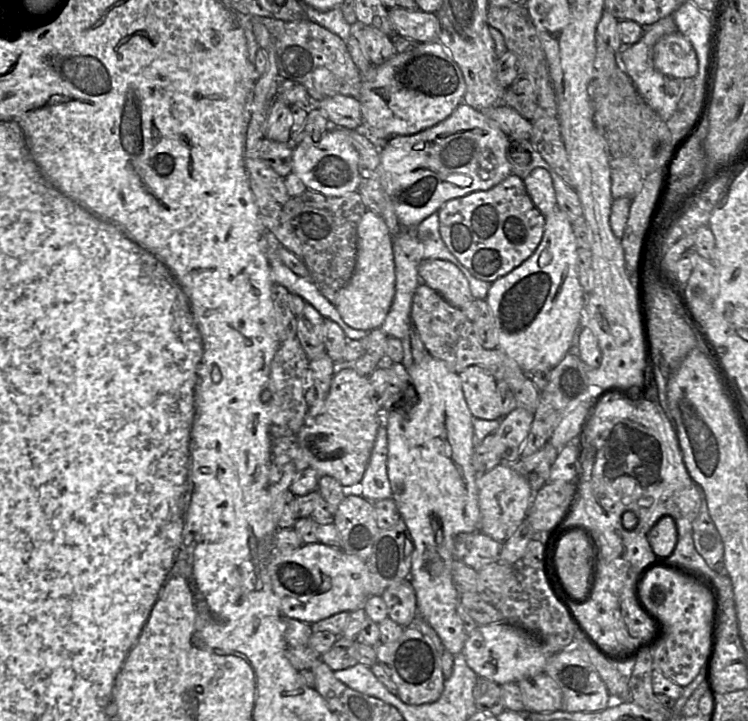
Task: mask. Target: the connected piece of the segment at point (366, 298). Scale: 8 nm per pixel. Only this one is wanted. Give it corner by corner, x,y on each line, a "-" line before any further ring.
367,209
357,228
357,252
353,274
339,291
335,307
343,321
351,328
372,331
380,328
389,312
395,294
395,264
393,235
386,223

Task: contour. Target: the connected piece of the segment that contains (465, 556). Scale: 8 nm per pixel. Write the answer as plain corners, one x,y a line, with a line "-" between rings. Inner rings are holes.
482,531
459,533
454,538
453,556
476,571
500,560
503,542
498,542

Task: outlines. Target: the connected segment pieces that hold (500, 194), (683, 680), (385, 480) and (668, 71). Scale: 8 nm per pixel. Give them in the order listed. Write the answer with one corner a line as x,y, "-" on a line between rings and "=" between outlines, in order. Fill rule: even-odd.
514,174
487,191
449,200
438,215
440,235
448,250
474,277
490,284
535,252
545,226
545,216
535,207
523,180
=
659,564
646,574
640,594
644,604
658,619
658,633
652,648
653,669
684,688
710,660
718,603
717,589
701,574
675,565
=
384,420
378,430
367,468
360,483
361,496
373,503
378,500
392,498
387,459
387,429
=
678,31
658,40
653,47
652,60
657,71
671,78
694,78
698,73
696,52

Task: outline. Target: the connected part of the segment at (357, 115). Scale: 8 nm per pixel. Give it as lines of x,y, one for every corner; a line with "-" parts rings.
334,95
331,97
326,97
317,103
312,103
311,105
315,105
328,119
331,126
338,128
347,128
349,130
361,130
363,126
363,119
361,114
361,105
358,99
353,98
351,96
345,95

